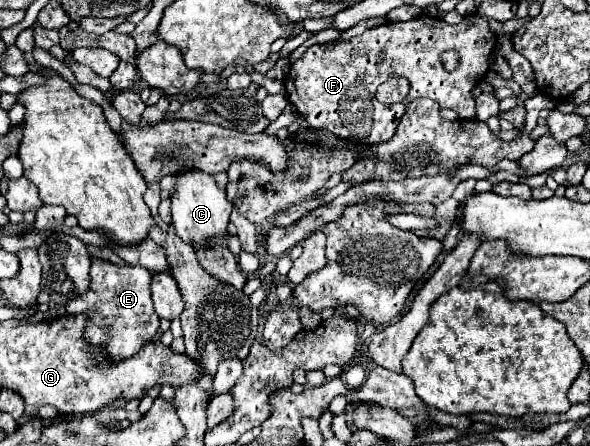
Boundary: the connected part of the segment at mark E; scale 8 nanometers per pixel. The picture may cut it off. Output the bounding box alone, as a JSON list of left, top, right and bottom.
[67,258,159,366]

